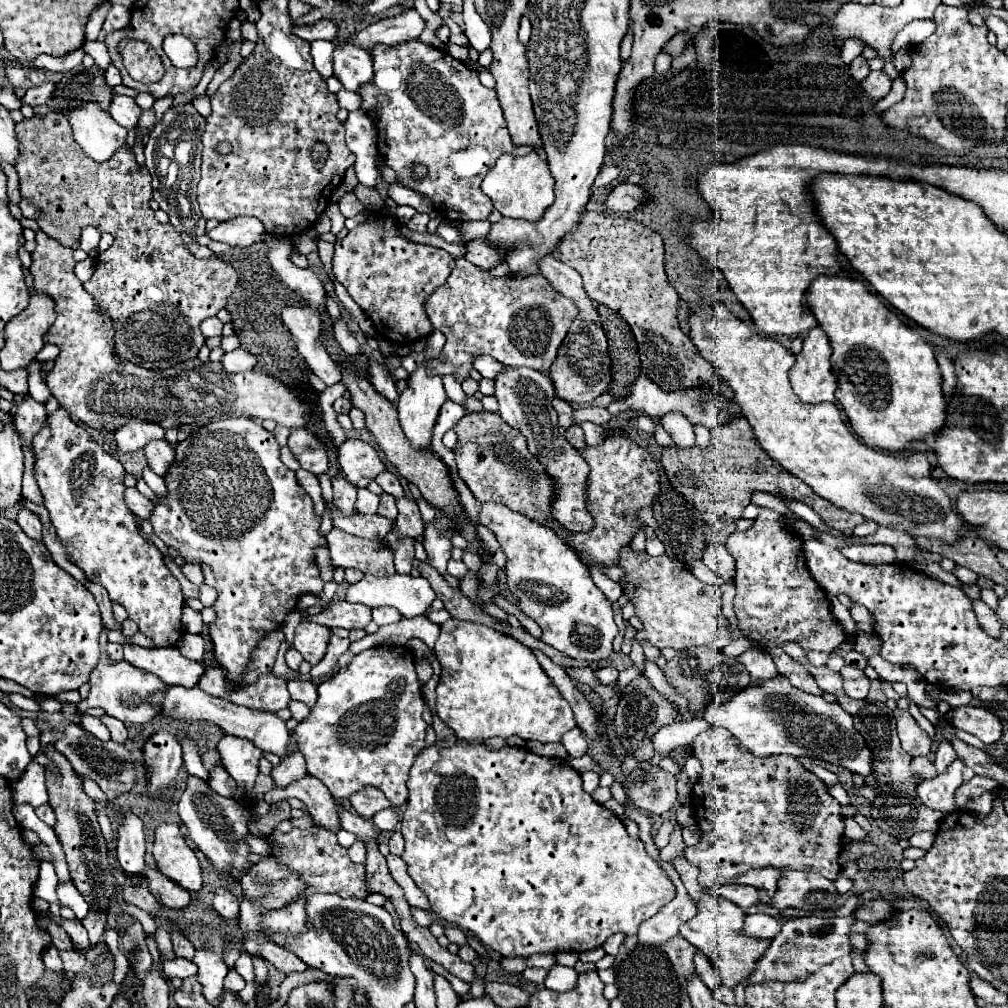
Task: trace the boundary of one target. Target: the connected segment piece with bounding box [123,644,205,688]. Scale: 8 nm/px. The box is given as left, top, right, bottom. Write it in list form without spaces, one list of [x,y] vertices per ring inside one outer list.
[[[123,644],[123,658],[135,668],[155,674],[167,686],[195,688],[205,670],[203,662],[185,658],[175,646],[147,650],[135,644]]]

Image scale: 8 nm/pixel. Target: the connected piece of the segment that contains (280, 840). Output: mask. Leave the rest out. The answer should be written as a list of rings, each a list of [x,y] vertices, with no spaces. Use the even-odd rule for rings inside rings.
[[[313,825],[313,828],[293,828],[289,834],[273,832],[267,842],[271,844],[271,854],[293,872],[297,872],[305,882],[307,894],[315,892],[329,892],[339,894],[343,898],[365,898],[365,866],[353,864],[347,856],[347,850],[337,844],[337,836],[324,828]]]

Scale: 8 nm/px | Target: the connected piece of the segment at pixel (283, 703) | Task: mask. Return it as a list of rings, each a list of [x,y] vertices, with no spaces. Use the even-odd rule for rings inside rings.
[[[265,672],[257,678],[255,684],[249,686],[237,686],[231,694],[229,700],[239,706],[247,706],[253,710],[267,710],[267,712],[277,712],[281,708],[289,706],[289,692],[287,692],[287,682],[273,672]]]

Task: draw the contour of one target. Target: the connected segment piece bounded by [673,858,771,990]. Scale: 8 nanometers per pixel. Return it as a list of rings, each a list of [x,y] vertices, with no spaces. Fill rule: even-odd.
[[[677,858],[673,862],[673,866],[677,868],[689,896],[693,896],[693,900],[697,900],[697,908],[699,908],[699,912],[681,926],[681,936],[689,944],[693,944],[697,950],[705,952],[705,956],[711,960],[715,972],[719,974],[721,982],[733,990],[737,984],[743,984],[751,976],[751,972],[757,968],[757,962],[769,948],[771,940],[761,942],[761,940],[753,940],[753,938],[745,936],[743,934],[745,912],[727,900],[719,900],[719,898],[713,898],[711,894],[705,894],[707,888],[701,888],[697,884],[699,870],[693,864],[689,864],[685,858]]]

